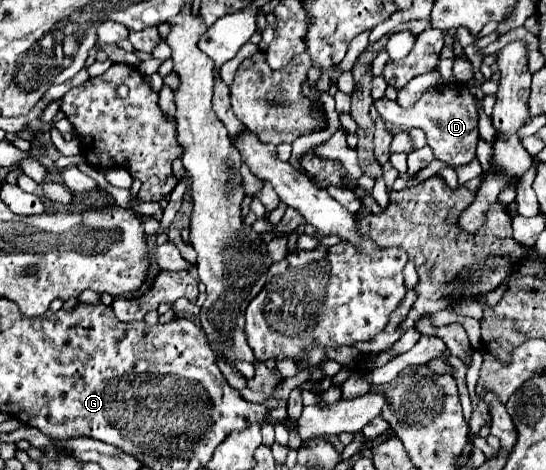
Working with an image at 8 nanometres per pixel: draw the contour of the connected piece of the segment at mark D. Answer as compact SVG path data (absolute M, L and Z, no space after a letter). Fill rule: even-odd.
M467 85L431 87L409 109L403 109L395 101L389 101L385 97L375 101L375 107L377 107L381 119L387 123L393 123L399 127L419 127L427 135L427 141L435 153L435 159L443 161L445 165L455 169L455 167L467 165L475 159L475 147L479 141L479 131L477 131L479 107Z

